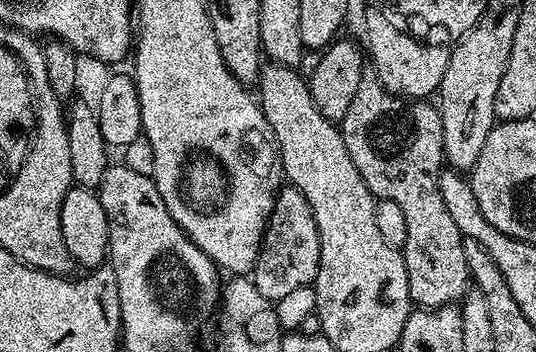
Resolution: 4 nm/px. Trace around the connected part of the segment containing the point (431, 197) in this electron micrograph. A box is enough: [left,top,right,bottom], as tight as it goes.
[339,71,471,309]

